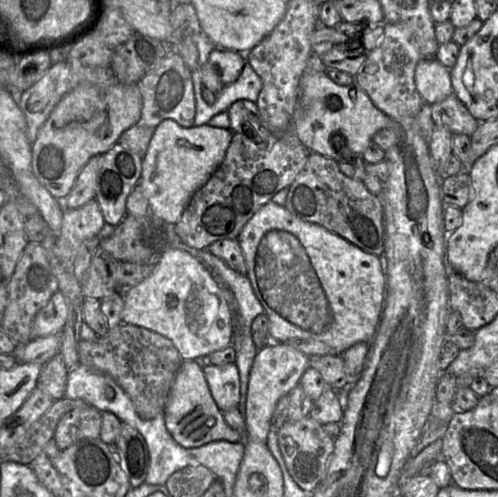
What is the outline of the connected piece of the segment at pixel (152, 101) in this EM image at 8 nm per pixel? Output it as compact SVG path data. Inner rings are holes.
M170 53L137 83L142 96L142 113L139 121L124 131L118 142L143 158L157 126L165 119L172 119L180 126L194 126L195 97L192 74L178 53Z

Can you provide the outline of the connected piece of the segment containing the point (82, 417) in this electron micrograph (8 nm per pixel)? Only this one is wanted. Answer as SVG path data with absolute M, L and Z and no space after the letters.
M93 406L77 408L59 420L53 440L59 449L66 449L83 439L100 437L101 412Z

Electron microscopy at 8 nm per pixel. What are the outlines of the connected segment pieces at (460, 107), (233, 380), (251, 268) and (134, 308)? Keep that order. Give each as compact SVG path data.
M453 92L446 99L432 104L431 111L435 125L449 130L453 135L471 136L480 124Z
M234 363L203 368L209 389L218 408L224 412L238 407L240 401L239 370Z
M271 200L263 205L246 223L237 237L247 266L247 276L252 288L269 318L270 339L273 343L284 343L291 339L321 341L330 346L335 354L340 355L358 342L370 343L380 322L386 292L386 279L378 256L364 252L356 245L323 226L306 222L295 217L284 205Z
M168 248L167 250L163 251L156 259L153 271L150 276L148 276L139 284L131 288L127 288L124 292L122 292L122 295L124 299L124 309L121 313L121 322L143 327L169 338L178 350L182 361L193 360L199 356L209 355L214 351L221 350L232 344L231 311L220 287L213 279L210 271L198 259L192 256L190 252L183 248Z

